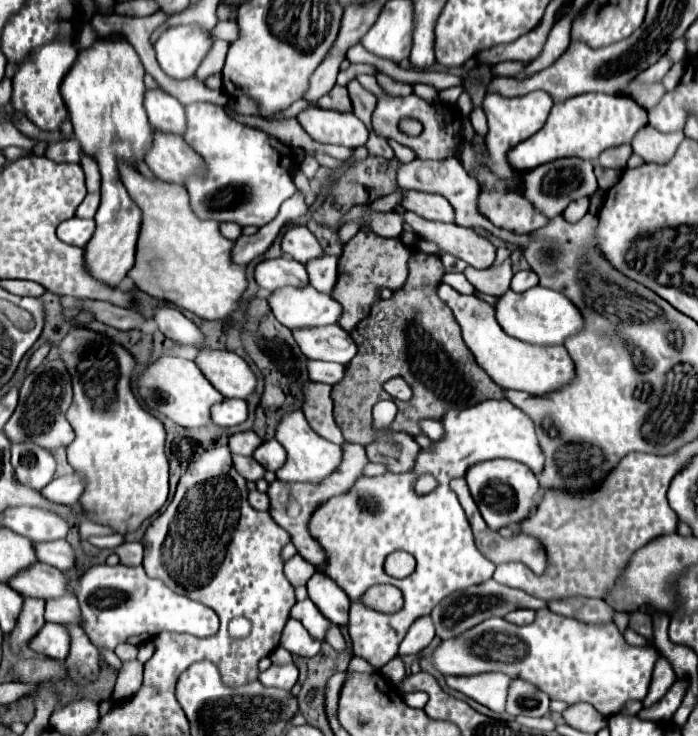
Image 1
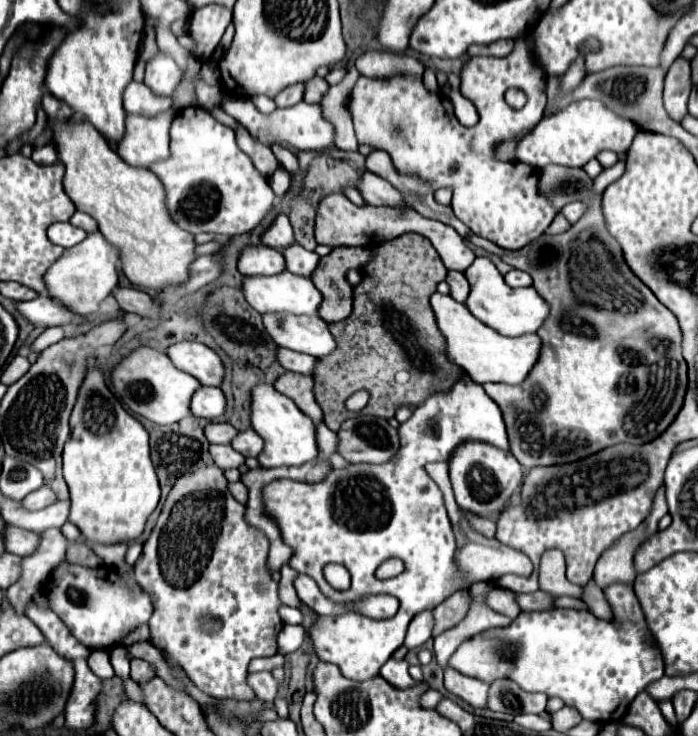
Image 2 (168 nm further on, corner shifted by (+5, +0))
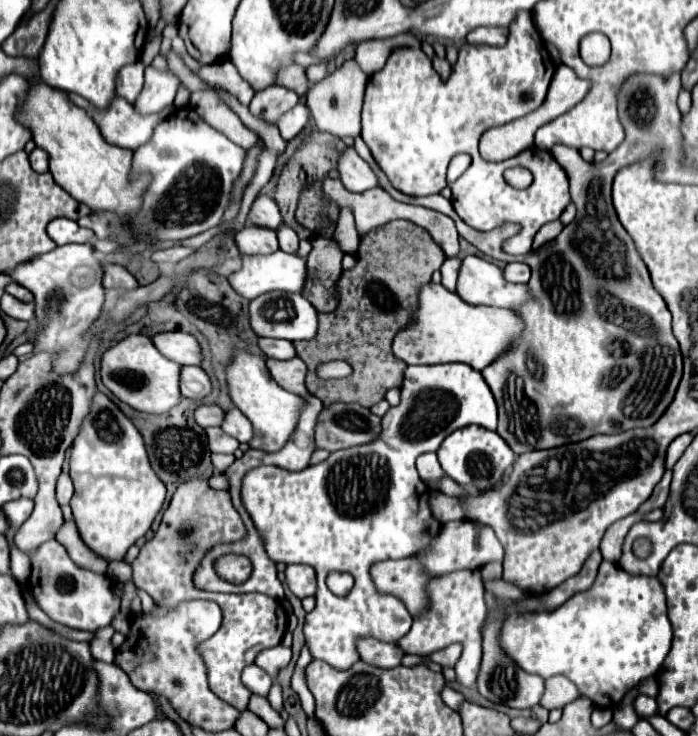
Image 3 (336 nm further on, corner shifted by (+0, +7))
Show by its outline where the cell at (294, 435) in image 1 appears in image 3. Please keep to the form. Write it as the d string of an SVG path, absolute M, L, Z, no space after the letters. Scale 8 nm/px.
M234 351L228 367L226 367L226 383L228 383L228 395L232 403L252 421L254 437L250 439L252 449L264 449L264 451L278 451L292 435L298 413L302 409L302 399L294 393L288 393L276 381L272 379L264 357L260 355L248 355L244 351Z

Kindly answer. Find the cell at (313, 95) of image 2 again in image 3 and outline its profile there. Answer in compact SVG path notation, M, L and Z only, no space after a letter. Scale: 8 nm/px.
M288 65L288 67L280 67L278 75L276 75L276 85L294 89L300 97L308 91L308 79L304 73L304 67L300 65Z

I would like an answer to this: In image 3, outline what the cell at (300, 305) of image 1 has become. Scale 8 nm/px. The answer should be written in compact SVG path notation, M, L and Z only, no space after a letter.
M274 251L272 255L242 255L242 267L234 271L228 281L232 283L232 289L244 299L256 299L258 295L274 289L302 293L306 281L306 261L298 255L288 255L284 251Z

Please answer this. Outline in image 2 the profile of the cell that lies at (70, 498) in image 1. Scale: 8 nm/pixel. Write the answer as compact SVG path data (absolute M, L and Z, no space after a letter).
M43 484L39 490L35 490L23 498L23 506L27 510L41 510L41 508L49 506L51 502L55 502L55 498L57 498L57 494L53 492L53 488L49 484Z

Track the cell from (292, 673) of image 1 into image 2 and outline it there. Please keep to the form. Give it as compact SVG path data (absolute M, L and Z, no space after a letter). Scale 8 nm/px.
M257 672L257 674L249 674L247 678L249 686L255 690L257 698L263 698L265 702L273 702L273 698L279 692L279 682L273 678L271 672Z

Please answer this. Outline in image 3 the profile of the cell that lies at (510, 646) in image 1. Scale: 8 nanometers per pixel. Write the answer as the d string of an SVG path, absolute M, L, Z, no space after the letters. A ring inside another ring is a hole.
M602 561L600 571L596 575L596 583L580 593L572 595L564 605L554 611L544 613L514 613L502 627L500 645L502 649L526 671L540 675L542 679L554 675L566 675L576 687L580 689L582 697L588 697L598 707L612 707L616 709L622 697L638 685L642 679L654 675L664 657L670 651L672 643L672 627L666 615L666 595L664 587L658 577L644 577L644 575L630 575L620 569L616 563ZM622 579L628 579L628 593L624 589Z

